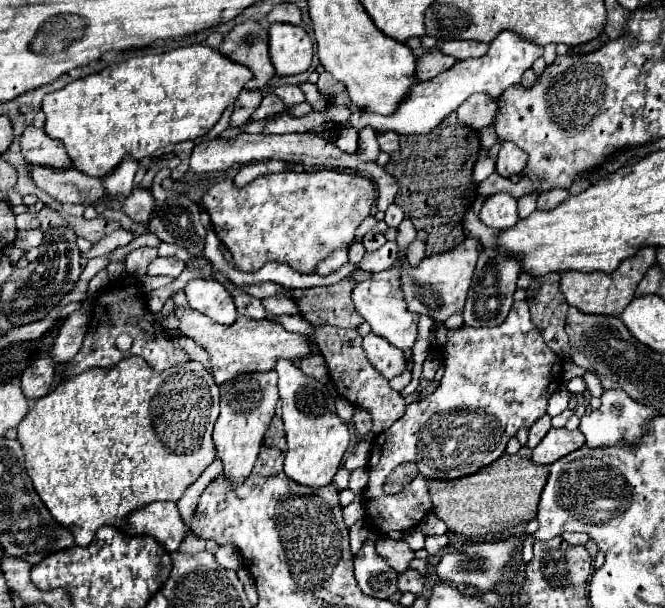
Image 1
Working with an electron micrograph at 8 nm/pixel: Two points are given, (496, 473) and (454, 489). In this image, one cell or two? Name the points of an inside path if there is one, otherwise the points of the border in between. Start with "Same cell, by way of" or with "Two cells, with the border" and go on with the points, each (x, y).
Same cell, by way of (489, 478)

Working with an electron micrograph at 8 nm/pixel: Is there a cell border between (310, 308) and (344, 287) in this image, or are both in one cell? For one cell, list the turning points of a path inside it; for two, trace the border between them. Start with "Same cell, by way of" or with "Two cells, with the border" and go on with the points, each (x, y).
Same cell, by way of (329, 303)

